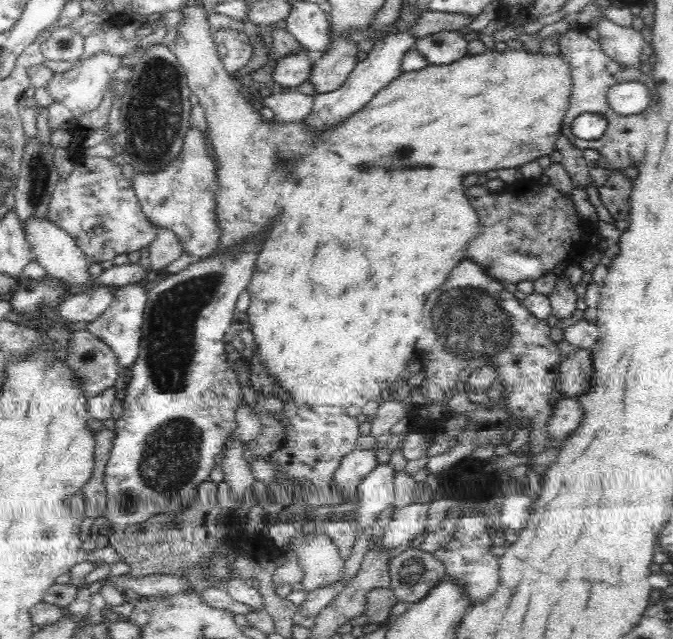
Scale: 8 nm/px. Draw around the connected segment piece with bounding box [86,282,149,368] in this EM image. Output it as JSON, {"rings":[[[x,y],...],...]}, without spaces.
{"rings":[[[136,282],[119,287],[114,292],[114,298],[108,310],[101,314],[96,320],[93,320],[86,330],[94,336],[101,338],[116,354],[117,361],[122,368],[130,368],[136,356],[138,356],[141,344],[141,326],[143,325],[143,314],[145,304],[148,302],[147,292],[149,291],[146,284]]]}

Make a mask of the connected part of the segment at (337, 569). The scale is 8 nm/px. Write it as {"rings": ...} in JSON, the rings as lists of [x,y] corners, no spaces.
{"rings":[[[318,536],[304,542],[296,538],[294,550],[298,554],[299,566],[304,573],[301,580],[303,589],[307,592],[322,586],[332,586],[342,578],[342,560],[338,556],[337,546],[330,538]]]}

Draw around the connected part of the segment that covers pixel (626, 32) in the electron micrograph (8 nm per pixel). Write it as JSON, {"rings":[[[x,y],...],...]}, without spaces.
{"rings":[[[600,19],[594,28],[598,31],[601,50],[610,59],[628,68],[640,68],[645,40],[639,31],[607,19]]]}

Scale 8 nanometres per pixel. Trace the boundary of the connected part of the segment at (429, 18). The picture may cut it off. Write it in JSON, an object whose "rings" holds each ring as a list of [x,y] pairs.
{"rings":[[[426,11],[418,18],[412,33],[417,38],[422,38],[442,30],[460,32],[461,29],[470,27],[475,19],[476,17],[470,19],[468,15]]]}

